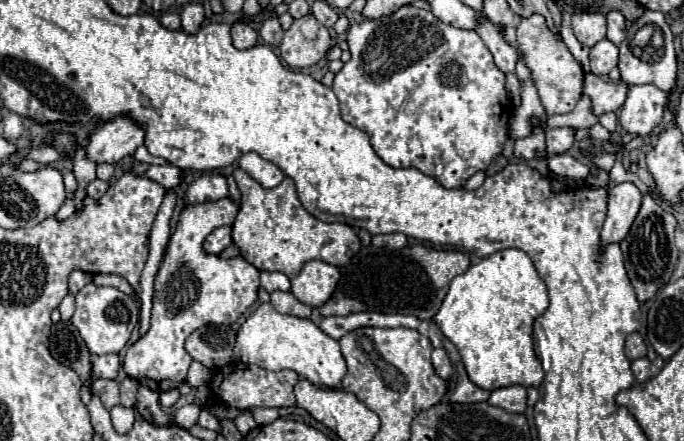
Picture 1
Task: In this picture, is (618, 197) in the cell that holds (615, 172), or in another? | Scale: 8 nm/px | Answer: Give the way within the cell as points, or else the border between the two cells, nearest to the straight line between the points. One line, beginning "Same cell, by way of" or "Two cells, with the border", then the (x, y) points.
Two cells, with the border (611, 186), (627, 182), (633, 183), (633, 185), (636, 185), (636, 187), (641, 192), (644, 193)

